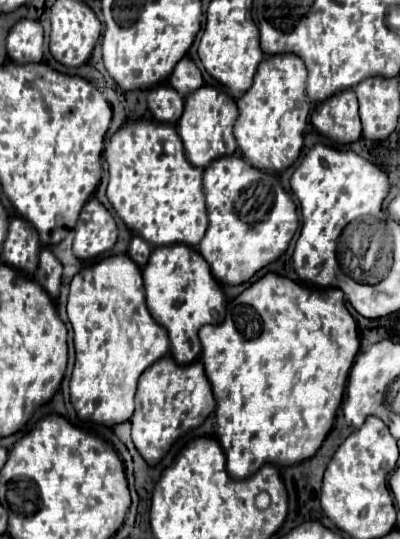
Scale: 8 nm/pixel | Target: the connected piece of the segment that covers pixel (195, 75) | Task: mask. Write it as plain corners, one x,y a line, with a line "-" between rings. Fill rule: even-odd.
185,56
177,62
171,78
169,78
169,84
181,94
181,96
187,96
191,94
193,90
197,90
199,86
203,86
203,76
201,76
201,70
197,68
197,64

